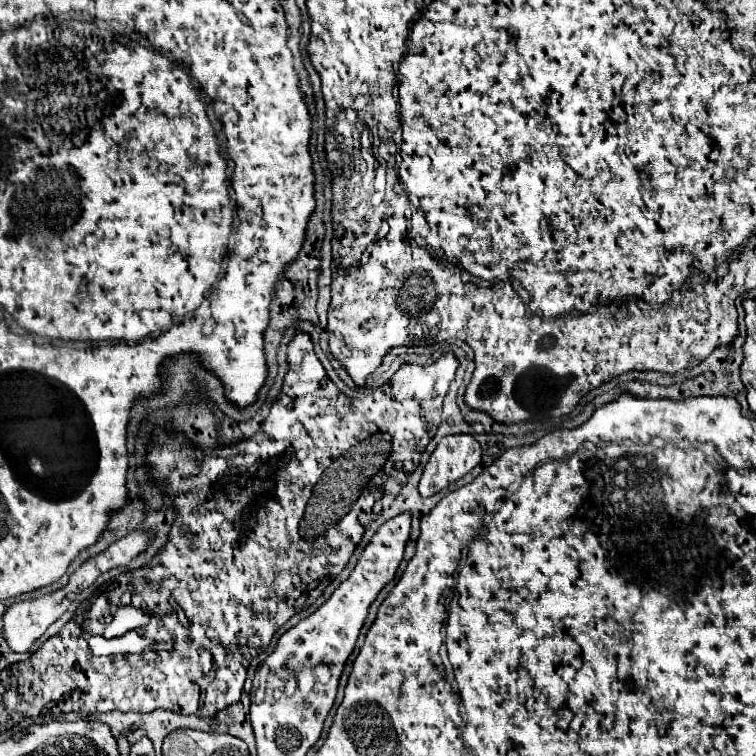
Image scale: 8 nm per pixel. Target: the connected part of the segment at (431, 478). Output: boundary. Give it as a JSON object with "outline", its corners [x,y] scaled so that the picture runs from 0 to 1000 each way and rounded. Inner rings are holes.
{"outline":[[[590,577],[569,601],[553,648],[558,656],[574,656],[614,632],[630,614],[635,614],[635,587],[627,577]]]}

